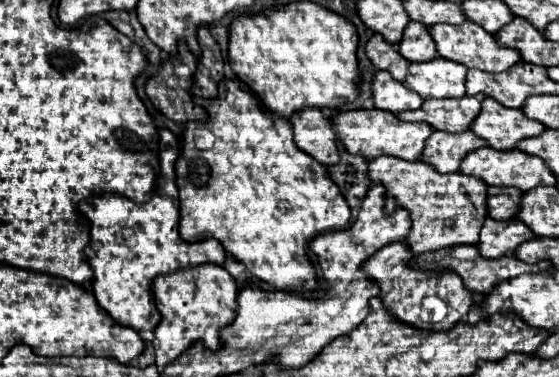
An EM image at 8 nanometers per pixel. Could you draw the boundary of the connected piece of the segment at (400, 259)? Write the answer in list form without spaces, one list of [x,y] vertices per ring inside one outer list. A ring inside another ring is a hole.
[[[394,242],[390,246],[384,246],[382,250],[378,250],[378,254],[374,254],[370,260],[366,260],[362,264],[362,270],[366,274],[370,274],[370,278],[378,284],[380,300],[382,300],[384,308],[390,314],[394,314],[394,318],[398,322],[416,326],[418,330],[430,330],[430,332],[448,332],[448,330],[452,330],[460,320],[464,320],[470,306],[474,304],[472,292],[464,288],[462,280],[454,272],[442,272],[440,276],[436,276],[436,274],[430,274],[430,272],[424,272],[424,270],[412,270],[406,262],[408,258],[412,258],[408,246],[404,242]],[[426,296],[438,296],[448,304],[446,318],[436,326],[424,324],[420,320],[420,302]]]

